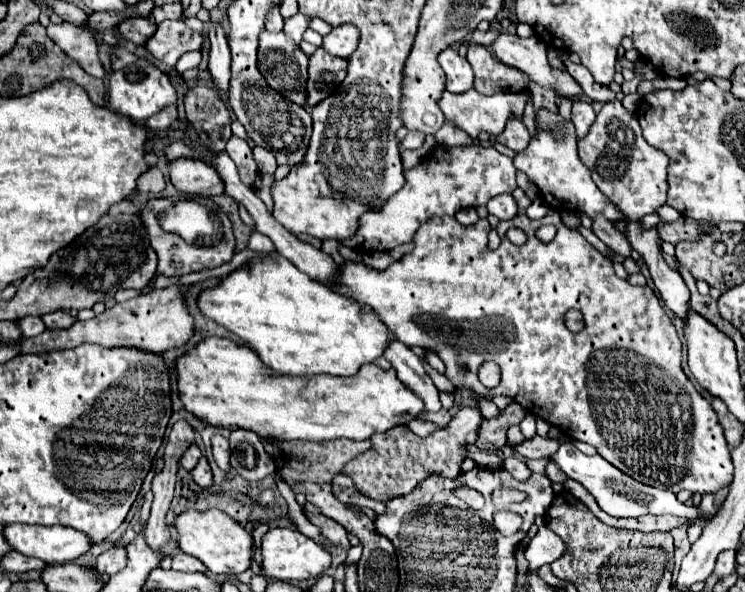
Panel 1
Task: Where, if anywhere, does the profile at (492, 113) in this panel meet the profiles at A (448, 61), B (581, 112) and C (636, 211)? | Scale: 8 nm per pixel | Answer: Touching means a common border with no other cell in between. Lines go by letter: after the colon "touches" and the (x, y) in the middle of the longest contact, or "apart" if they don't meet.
A: touches (459, 92)
B: apart
C: apart

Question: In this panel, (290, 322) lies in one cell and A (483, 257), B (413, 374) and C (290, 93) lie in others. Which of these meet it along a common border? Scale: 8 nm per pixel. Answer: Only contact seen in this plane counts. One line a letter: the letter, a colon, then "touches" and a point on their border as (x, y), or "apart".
A: touches (383, 323)
B: touches (386, 346)
C: apart

